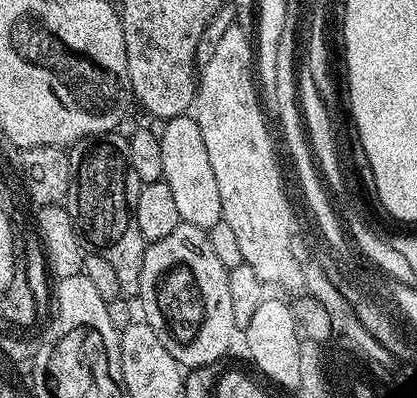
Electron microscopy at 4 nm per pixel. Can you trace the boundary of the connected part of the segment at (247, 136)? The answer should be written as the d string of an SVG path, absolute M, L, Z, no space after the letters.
M235 26L228 30L228 34L224 34L224 38L220 38L220 46L216 46L216 50L212 53L212 58L208 58L208 62L201 65L202 77L198 80L198 112L196 111L196 119L200 126L200 134L204 138L204 146L208 150L208 159L212 162L212 171L216 174L216 186L220 186L220 206L222 207L222 220L228 222L228 226L232 226L232 230L236 233L236 239L240 245L240 254L242 255L243 264L252 266L252 270L256 270L256 274L260 274L263 284L273 286L279 284L282 288L294 288L302 280L302 268L298 265L298 256L293 252L294 248L294 224L296 225L296 212L290 209L290 200L286 197L284 181L282 179L282 164L278 156L274 153L274 140L270 137L270 128L266 125L266 116L262 113L264 109L263 101L260 99L259 89L256 87L256 56L252 51L252 36L245 32L241 26Z

